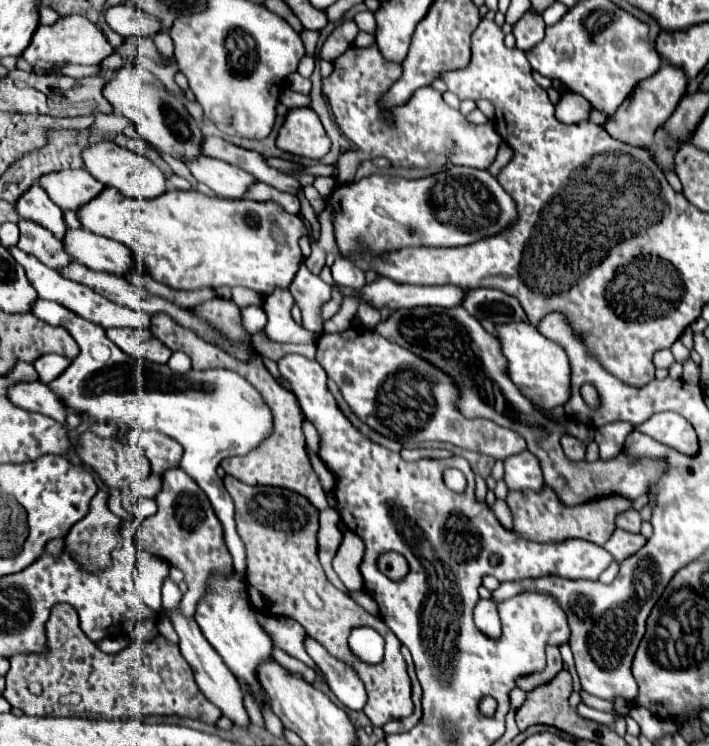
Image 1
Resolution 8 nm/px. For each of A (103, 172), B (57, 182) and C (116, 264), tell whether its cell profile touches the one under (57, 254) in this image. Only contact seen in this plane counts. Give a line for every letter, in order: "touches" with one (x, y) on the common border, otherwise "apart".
A: apart
B: apart
C: touches (65, 251)

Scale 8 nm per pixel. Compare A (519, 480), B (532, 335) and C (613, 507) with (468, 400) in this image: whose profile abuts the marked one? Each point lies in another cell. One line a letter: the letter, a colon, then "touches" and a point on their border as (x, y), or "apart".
A: touches (538, 463)
B: touches (511, 379)
C: touches (585, 501)

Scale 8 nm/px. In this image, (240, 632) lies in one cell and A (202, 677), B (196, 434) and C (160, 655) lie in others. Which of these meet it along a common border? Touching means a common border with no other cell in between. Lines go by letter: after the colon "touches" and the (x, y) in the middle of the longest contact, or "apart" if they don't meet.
A: touches (215, 651)
B: touches (239, 575)
C: apart

